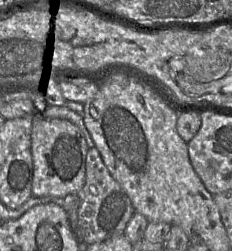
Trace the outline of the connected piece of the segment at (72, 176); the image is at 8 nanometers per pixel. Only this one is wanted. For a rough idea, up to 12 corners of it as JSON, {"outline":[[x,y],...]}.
{"outline":[[34,114],[32,196],[85,183],[89,147],[62,118]]}

